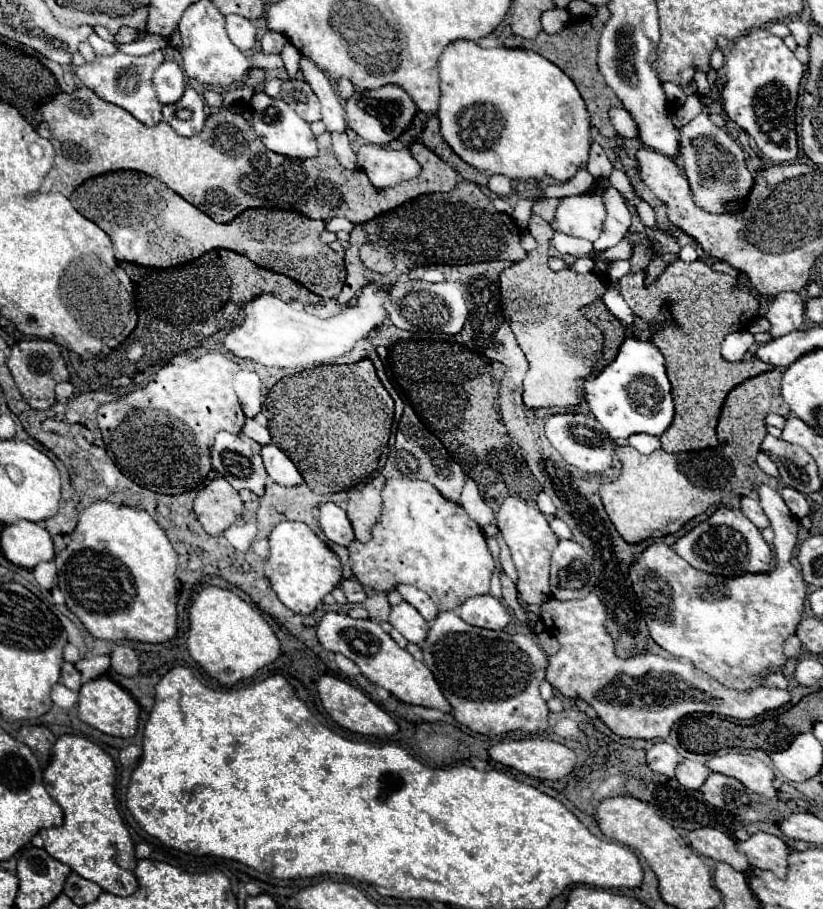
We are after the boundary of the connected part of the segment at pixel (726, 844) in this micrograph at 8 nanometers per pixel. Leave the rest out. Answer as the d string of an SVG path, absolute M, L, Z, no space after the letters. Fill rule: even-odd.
M713 827L695 829L689 833L689 843L693 845L693 849L697 853L713 857L717 861L725 861L737 871L749 869L749 861L747 861L745 853L737 851L735 841L719 829L713 829Z

